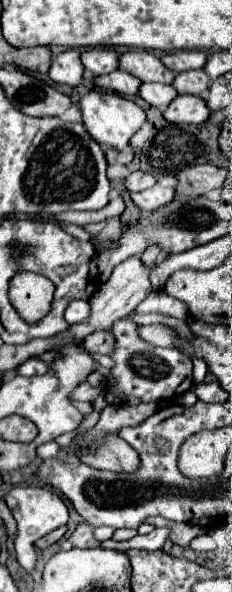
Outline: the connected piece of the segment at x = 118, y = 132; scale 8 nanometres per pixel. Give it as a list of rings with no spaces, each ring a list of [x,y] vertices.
[[[90,90],[80,98],[82,114],[84,114],[84,126],[94,136],[98,144],[112,146],[116,150],[124,150],[130,142],[130,138],[138,132],[138,128],[146,122],[144,110],[134,104],[132,100],[116,94],[116,92],[104,92],[104,90]]]

